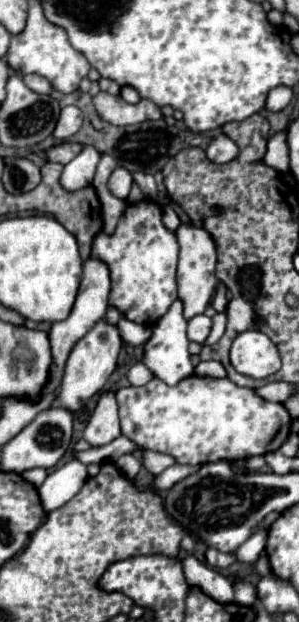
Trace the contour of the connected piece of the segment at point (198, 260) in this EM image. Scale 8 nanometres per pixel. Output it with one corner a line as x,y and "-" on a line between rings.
182,225
176,231
178,243
180,243
180,261
178,261
178,297
186,303
184,307
184,315
186,319
204,313
204,309
210,305
214,289
216,289
216,275
214,275
214,267
216,267
216,247
214,241
210,239
210,235
196,225

